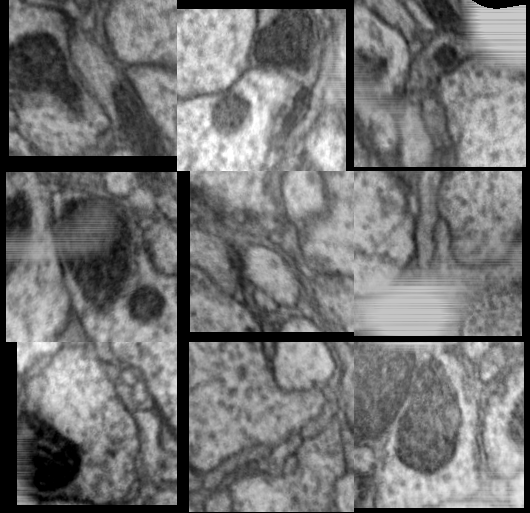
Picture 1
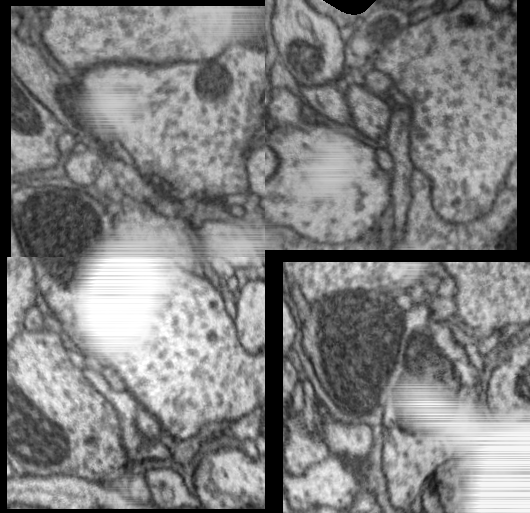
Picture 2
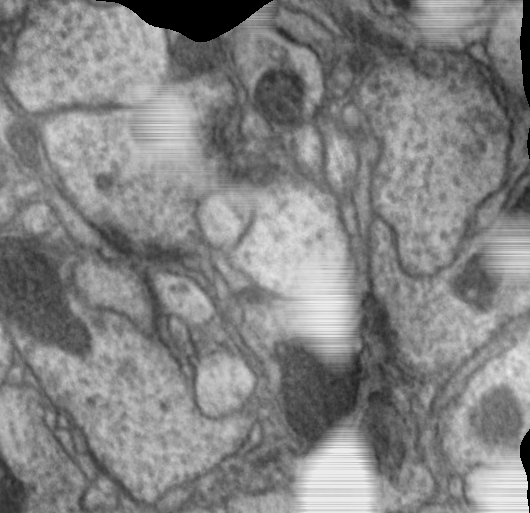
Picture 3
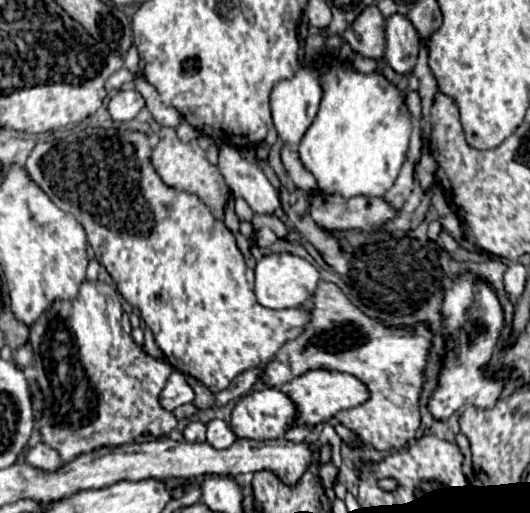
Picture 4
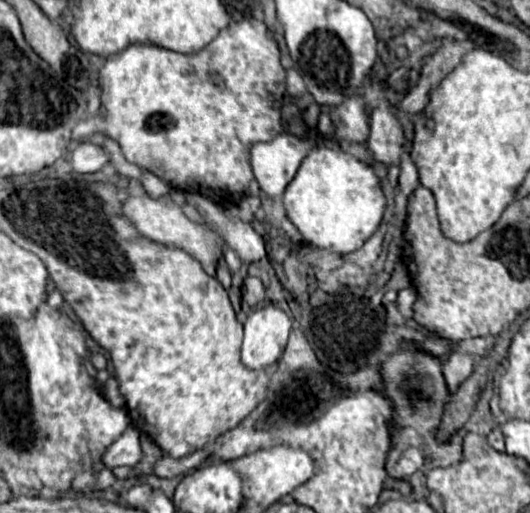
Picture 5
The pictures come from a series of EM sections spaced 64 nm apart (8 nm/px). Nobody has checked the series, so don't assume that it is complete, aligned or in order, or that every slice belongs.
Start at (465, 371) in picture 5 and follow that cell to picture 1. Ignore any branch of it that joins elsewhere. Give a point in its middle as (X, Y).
(493, 363)

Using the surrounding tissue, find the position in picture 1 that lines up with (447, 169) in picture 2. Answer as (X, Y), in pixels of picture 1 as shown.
(470, 219)

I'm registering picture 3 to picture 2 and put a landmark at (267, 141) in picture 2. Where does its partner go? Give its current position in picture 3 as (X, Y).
(237, 193)

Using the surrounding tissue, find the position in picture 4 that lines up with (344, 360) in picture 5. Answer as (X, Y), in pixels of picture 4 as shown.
(400, 304)

